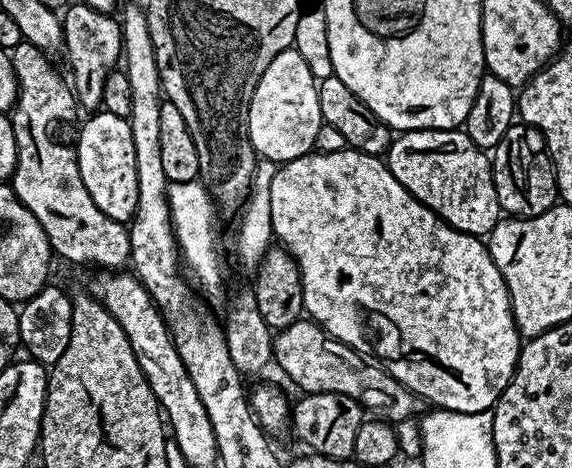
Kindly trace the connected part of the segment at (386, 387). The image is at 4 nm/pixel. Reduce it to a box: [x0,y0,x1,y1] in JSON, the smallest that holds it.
[273,317,428,425]

